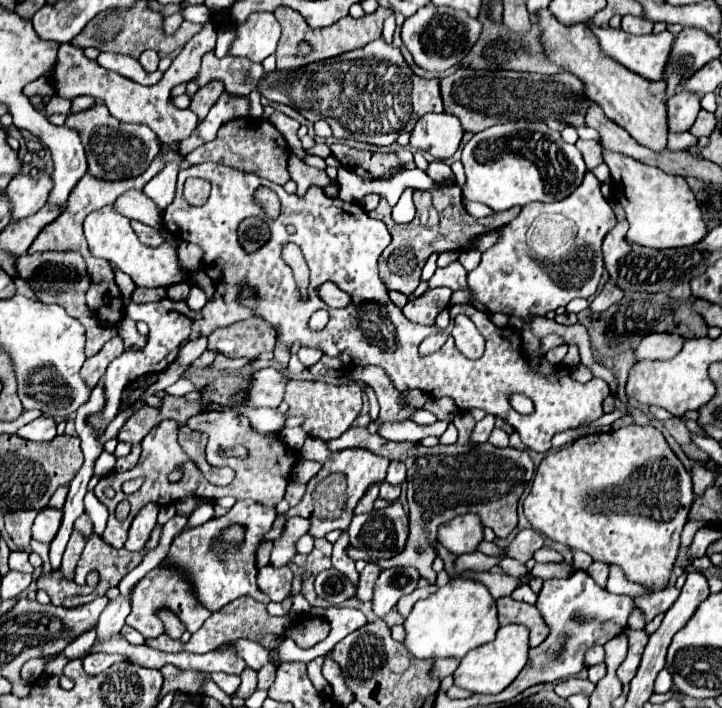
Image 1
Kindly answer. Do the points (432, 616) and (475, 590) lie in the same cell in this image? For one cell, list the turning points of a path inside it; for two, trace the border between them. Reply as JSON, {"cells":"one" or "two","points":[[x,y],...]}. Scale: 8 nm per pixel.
{"cells":"one","points":[[457,605]]}

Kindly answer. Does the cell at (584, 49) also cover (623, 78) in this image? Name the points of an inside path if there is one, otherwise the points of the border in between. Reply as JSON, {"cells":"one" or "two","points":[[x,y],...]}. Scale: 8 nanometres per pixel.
{"cells":"one","points":[[598,66]]}

